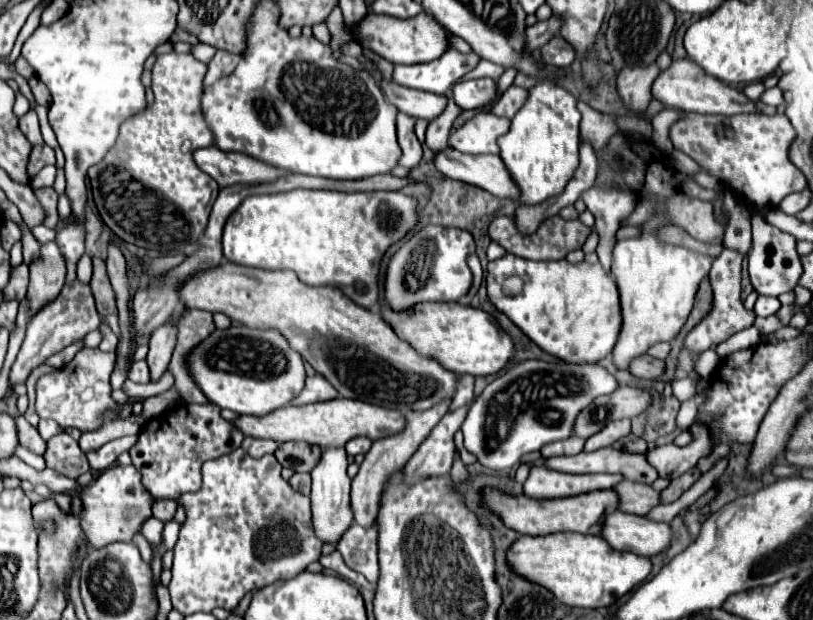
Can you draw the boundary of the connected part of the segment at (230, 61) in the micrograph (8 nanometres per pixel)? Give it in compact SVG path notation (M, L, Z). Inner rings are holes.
M217 51L215 57L209 61L209 69L205 75L205 85L213 85L217 79L231 75L231 71L235 71L237 63L241 61L241 55L233 55L227 51Z

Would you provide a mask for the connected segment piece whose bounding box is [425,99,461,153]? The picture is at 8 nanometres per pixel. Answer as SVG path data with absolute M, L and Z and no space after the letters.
M449 99L449 105L447 109L443 111L443 115L439 115L437 119L433 119L427 127L427 147L433 151L433 153L439 153L445 149L447 145L447 139L449 139L449 133L451 133L451 125L453 121L459 117L461 109L453 103L453 99Z

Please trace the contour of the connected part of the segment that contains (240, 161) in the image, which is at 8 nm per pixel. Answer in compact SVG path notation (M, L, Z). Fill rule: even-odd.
M215 145L193 151L193 159L199 169L219 183L219 187L231 187L237 183L269 183L287 175L287 171L275 169L245 153L225 153Z

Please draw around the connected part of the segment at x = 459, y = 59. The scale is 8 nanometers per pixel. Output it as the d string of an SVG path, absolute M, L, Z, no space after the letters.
M447 51L443 57L431 61L431 63L417 63L417 65L395 65L393 81L419 89L419 91L431 91L431 93L449 93L455 81L459 81L463 75L473 71L479 63L479 57L475 53L463 55L459 51Z

